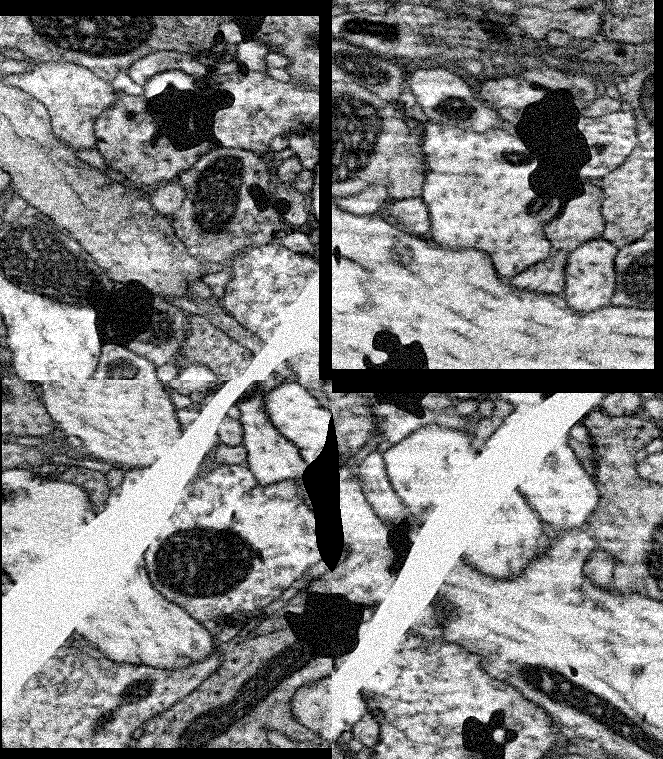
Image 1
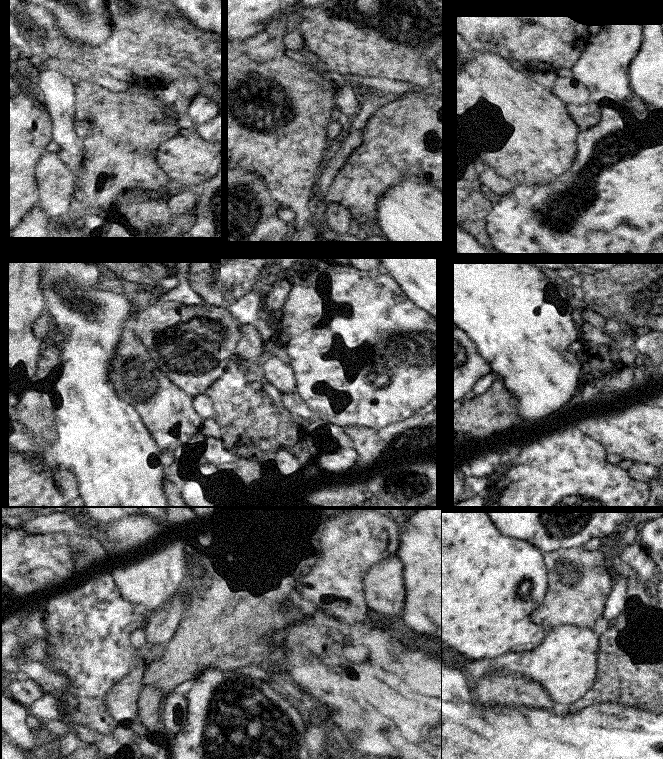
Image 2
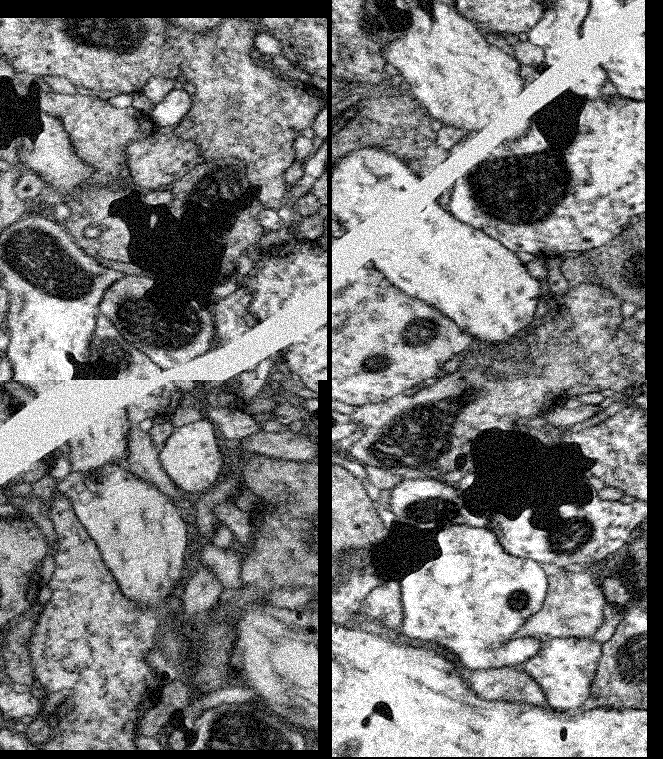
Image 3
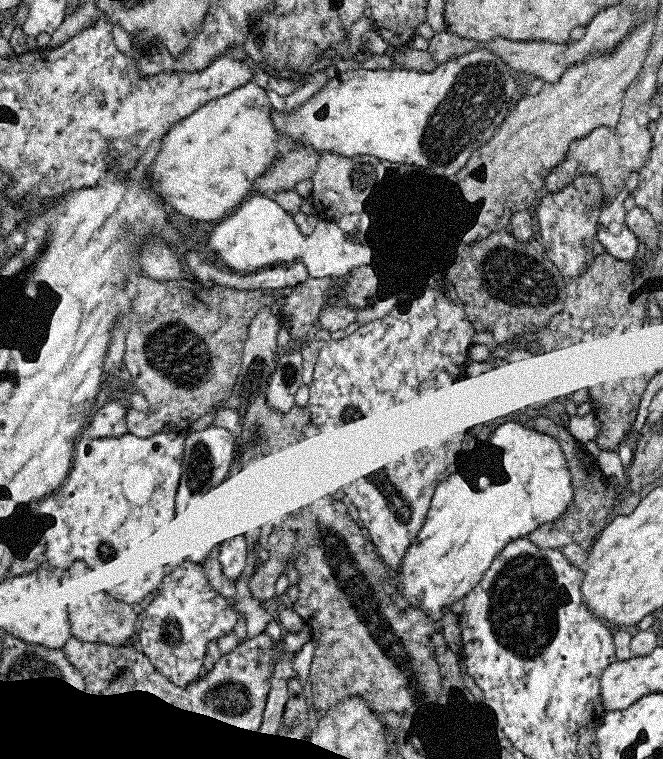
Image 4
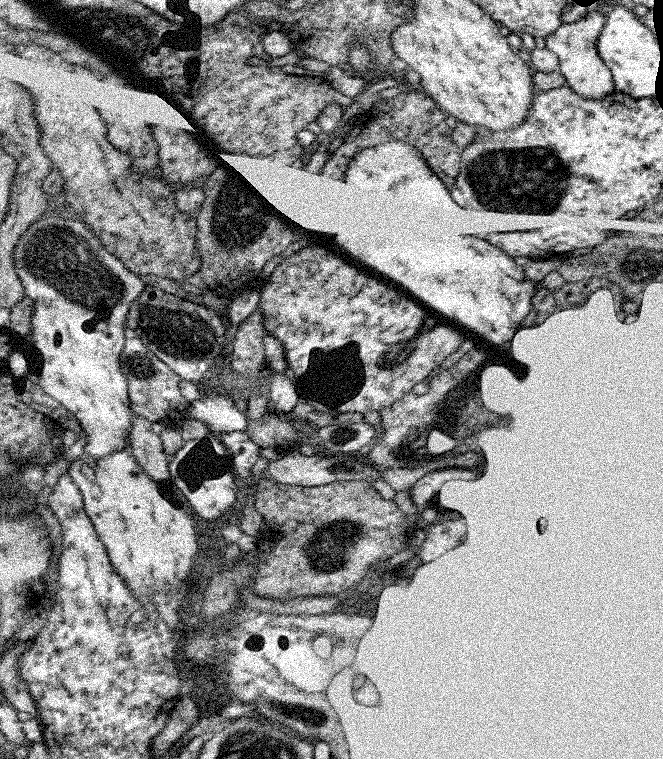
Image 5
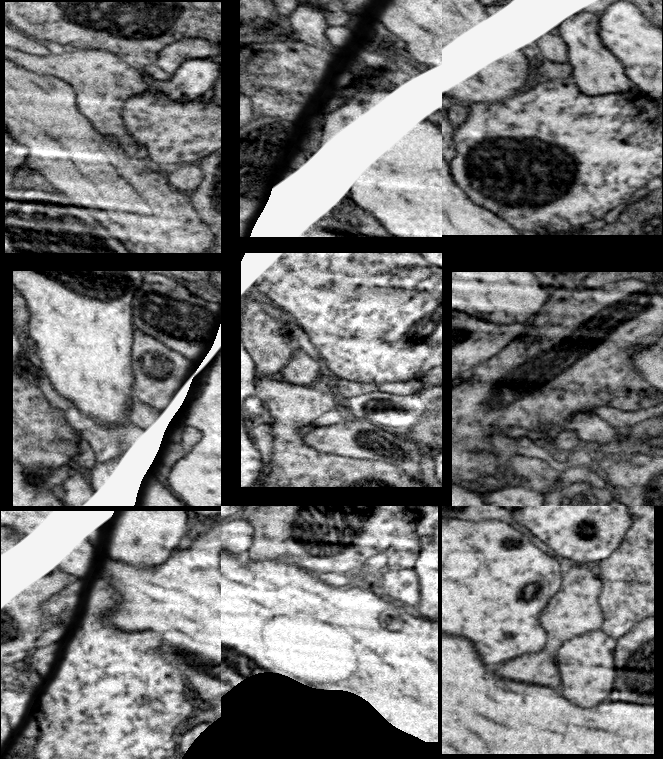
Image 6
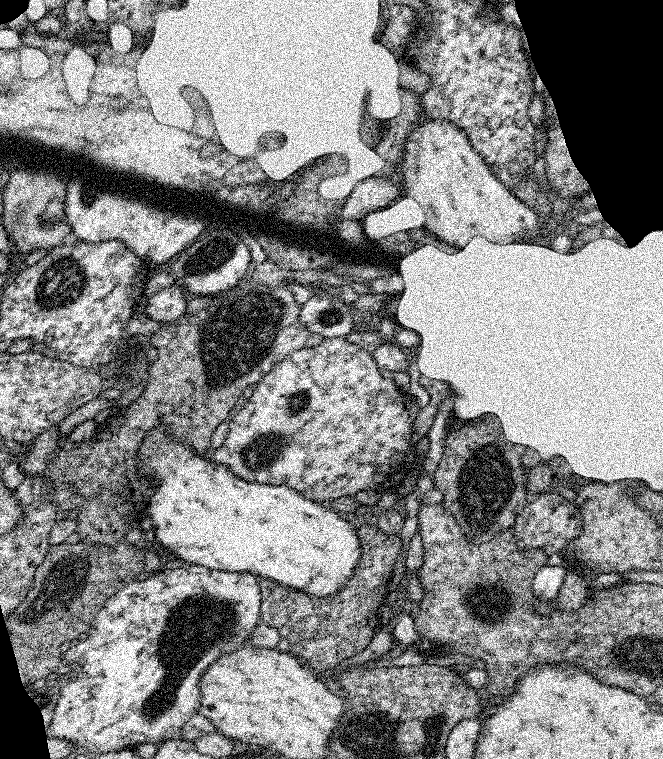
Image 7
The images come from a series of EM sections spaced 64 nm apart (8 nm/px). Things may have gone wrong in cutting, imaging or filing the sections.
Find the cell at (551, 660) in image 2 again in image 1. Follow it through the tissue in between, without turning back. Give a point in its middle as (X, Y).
(589, 280)

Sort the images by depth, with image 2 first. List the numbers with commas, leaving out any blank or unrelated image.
2, 7, 3, 5, 4, 6, 1

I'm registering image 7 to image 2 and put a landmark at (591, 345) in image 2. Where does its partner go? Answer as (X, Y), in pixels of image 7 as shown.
(125, 504)

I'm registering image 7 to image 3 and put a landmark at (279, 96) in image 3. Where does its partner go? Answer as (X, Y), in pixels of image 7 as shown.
(451, 631)

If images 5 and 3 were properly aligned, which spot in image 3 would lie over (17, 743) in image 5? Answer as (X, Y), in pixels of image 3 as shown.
(14, 716)

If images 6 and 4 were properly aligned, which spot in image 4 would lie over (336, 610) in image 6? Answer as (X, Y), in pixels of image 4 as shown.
(86, 359)

